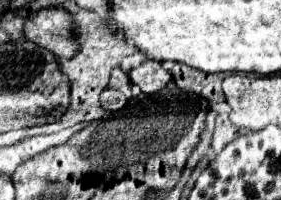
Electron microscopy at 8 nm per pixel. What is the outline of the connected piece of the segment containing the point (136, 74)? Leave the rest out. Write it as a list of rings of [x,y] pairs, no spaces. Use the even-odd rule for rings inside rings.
[[[149,60],[149,62],[143,62],[141,66],[133,68],[129,72],[129,78],[133,84],[137,84],[141,88],[141,92],[145,94],[151,94],[151,92],[157,92],[161,88],[165,88],[169,82],[171,82],[171,74],[155,60]]]

